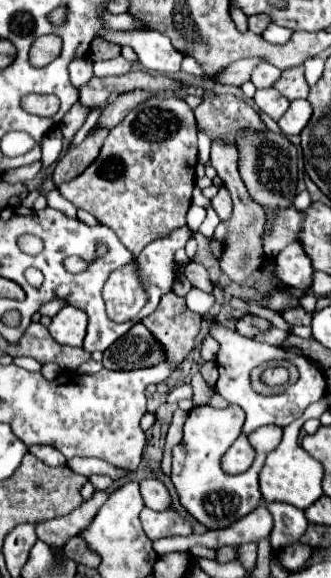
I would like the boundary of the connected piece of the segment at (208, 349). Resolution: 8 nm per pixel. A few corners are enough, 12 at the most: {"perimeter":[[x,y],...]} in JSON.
{"perimeter":[[207,333],[201,343],[201,357],[215,361],[219,343]]}

